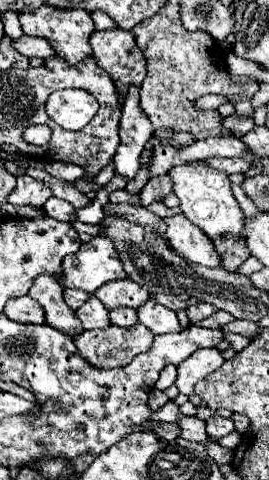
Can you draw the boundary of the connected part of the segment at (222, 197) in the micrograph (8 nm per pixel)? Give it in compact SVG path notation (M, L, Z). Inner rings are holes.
M190 161L184 165L176 165L168 173L174 181L174 193L180 199L182 213L198 225L210 239L218 235L234 235L242 237L242 225L244 225L244 213L238 205L238 201L232 195L232 183L224 171L218 171L206 161Z

